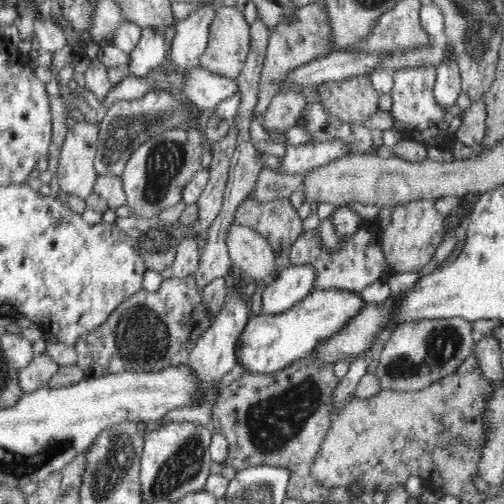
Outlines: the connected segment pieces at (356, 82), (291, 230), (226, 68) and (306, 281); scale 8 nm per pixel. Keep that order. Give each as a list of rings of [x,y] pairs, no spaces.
[[[360,75],[324,82],[324,92],[316,98],[320,105],[342,122],[367,124],[378,109],[380,94],[372,87],[370,76]]]
[[[249,194],[238,206],[233,222],[254,229],[280,252],[303,233],[302,220],[290,199],[256,201]]]
[[[223,6],[218,8],[216,16],[210,24],[206,50],[200,57],[199,66],[226,78],[238,78],[244,68],[251,44],[249,28],[250,25],[244,19],[242,11],[236,7]]]
[[[309,265],[282,268],[278,277],[267,283],[262,294],[261,310],[268,314],[282,314],[303,299],[313,286],[314,270]]]

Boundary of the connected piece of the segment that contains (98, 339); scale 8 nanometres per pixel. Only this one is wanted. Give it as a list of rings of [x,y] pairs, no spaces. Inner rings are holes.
[[[172,276],[164,279],[156,292],[142,289],[130,298],[126,298],[126,301],[110,314],[100,329],[88,334],[86,338],[81,338],[74,345],[78,355],[77,365],[82,368],[88,379],[126,372],[158,373],[169,367],[187,364],[190,352],[200,336],[212,326],[214,326],[213,318],[210,318],[202,293],[197,290],[196,284],[193,284],[191,279]]]

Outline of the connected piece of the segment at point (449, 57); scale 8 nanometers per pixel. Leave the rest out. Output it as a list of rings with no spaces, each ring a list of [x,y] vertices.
[[[446,42],[443,48],[446,58],[442,58],[442,62],[435,68],[437,77],[433,94],[442,108],[450,108],[456,104],[461,93],[461,72],[455,61],[453,46]]]

